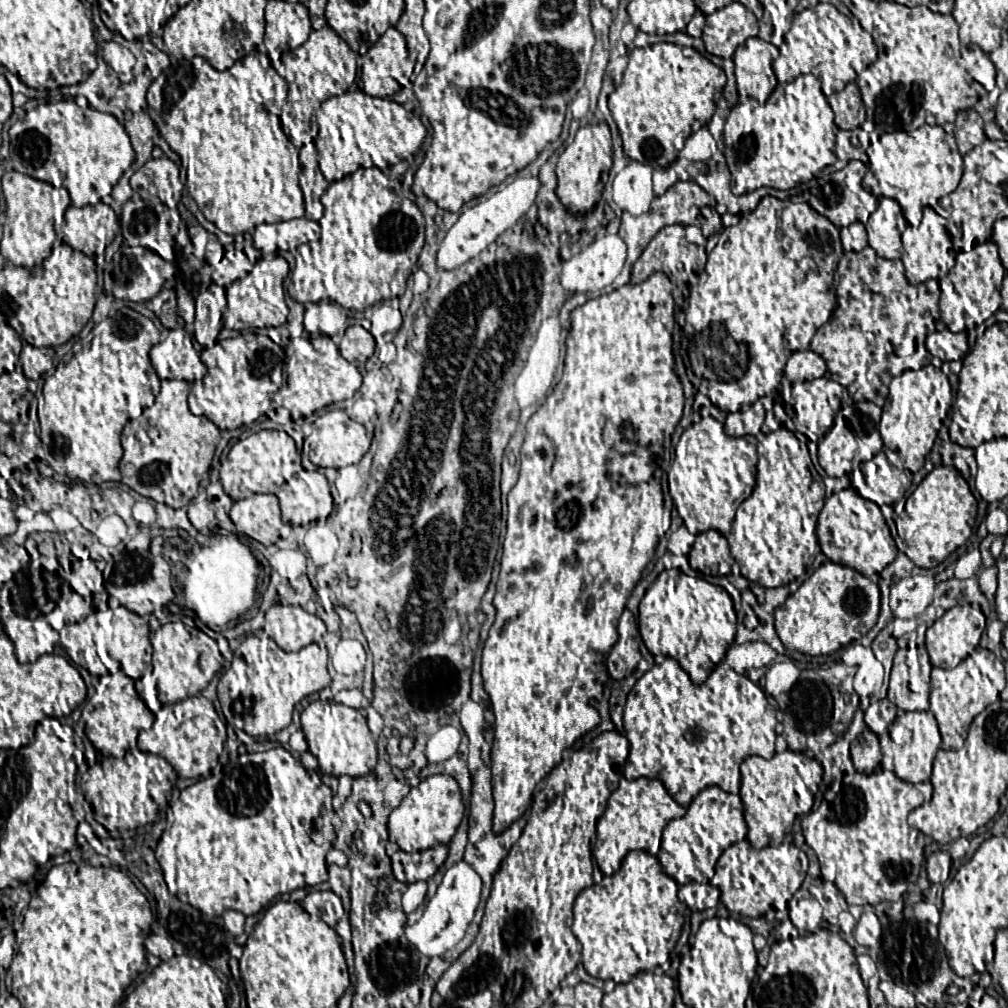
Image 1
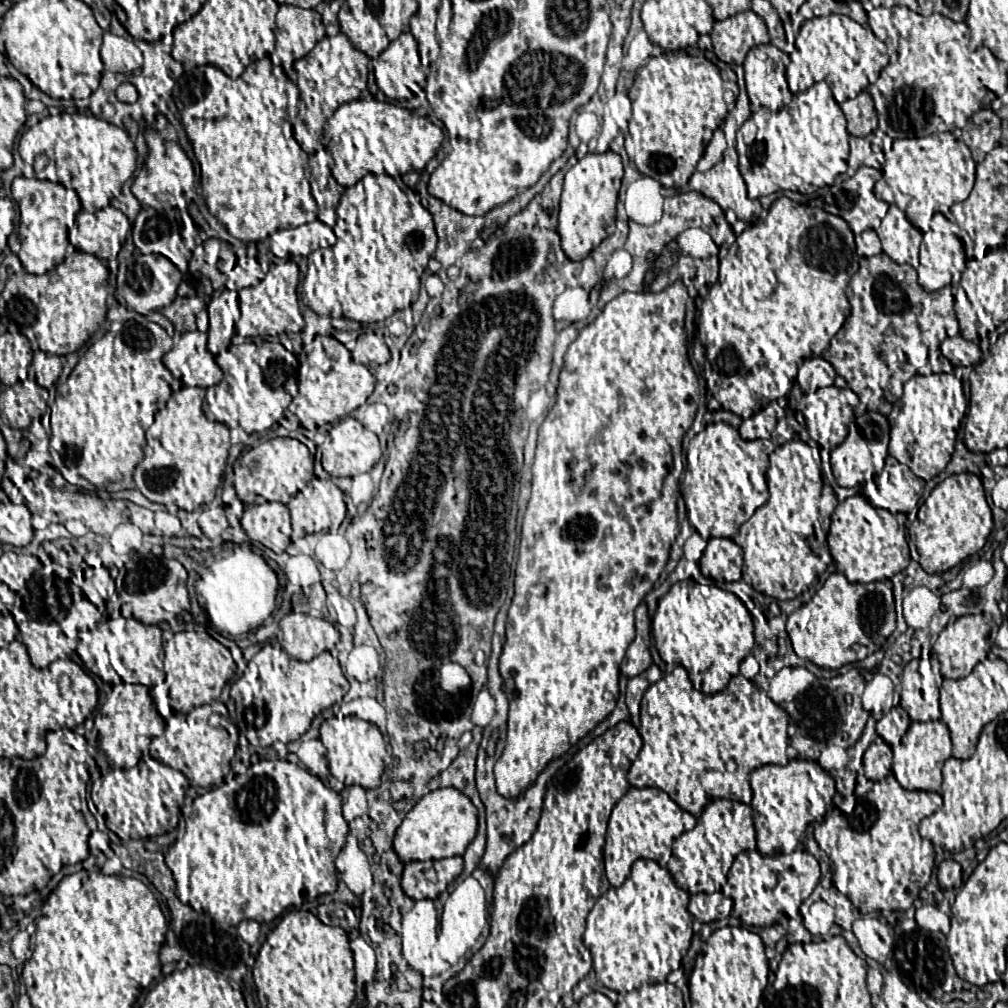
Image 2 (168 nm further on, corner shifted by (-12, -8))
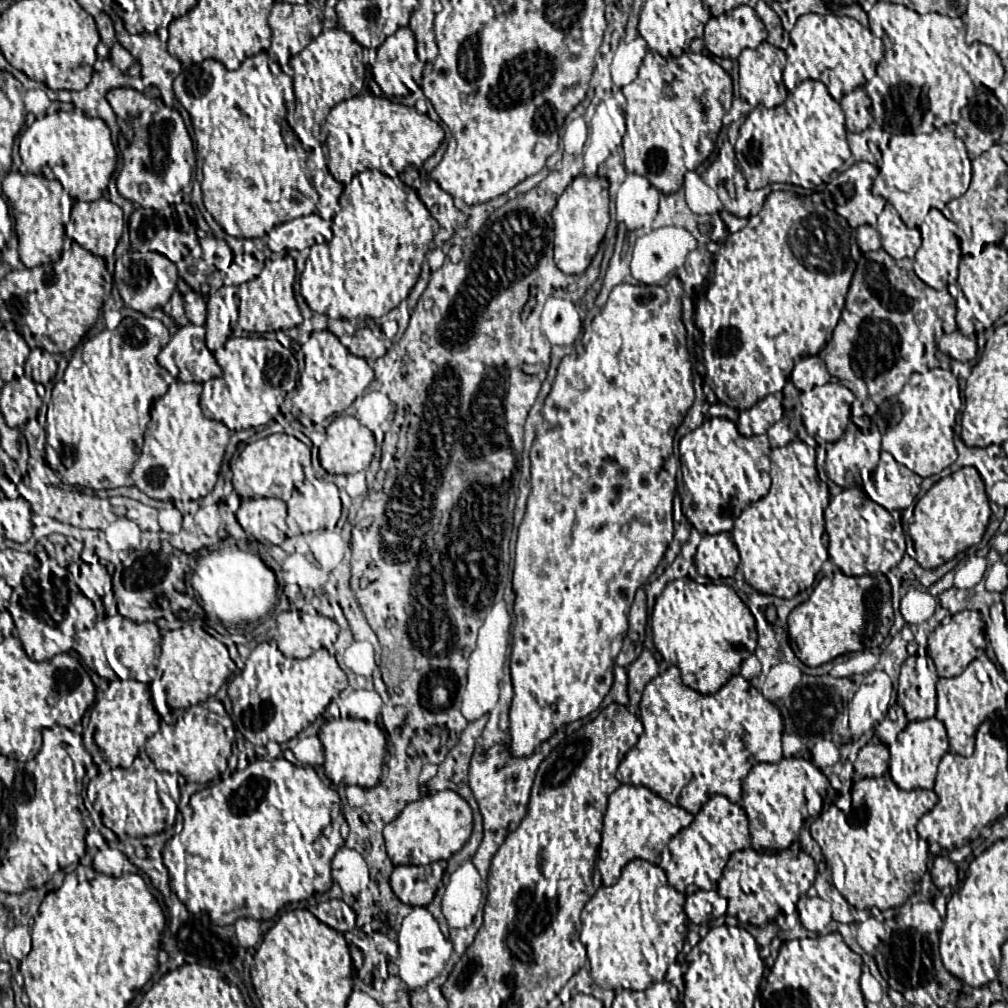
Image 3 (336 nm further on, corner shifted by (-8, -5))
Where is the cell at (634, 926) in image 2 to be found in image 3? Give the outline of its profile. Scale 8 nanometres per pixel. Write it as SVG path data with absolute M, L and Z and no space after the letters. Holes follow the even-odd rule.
M632 859L624 869L616 885L600 887L596 895L586 903L581 912L582 928L580 941L586 945L588 961L590 961L590 975L602 989L632 989L644 991L650 983L662 981L666 967L682 949L684 935L686 935L686 913L684 913L684 895L672 889L666 881L666 875L660 867Z

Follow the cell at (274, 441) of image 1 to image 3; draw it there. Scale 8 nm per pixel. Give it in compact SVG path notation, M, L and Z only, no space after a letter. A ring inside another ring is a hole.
M286 433L268 435L264 439L258 439L246 445L246 449L240 453L240 471L244 473L246 485L258 497L278 497L286 503L292 497L296 481L302 481L306 473L314 471L311 463L311 450L292 435L286 435Z

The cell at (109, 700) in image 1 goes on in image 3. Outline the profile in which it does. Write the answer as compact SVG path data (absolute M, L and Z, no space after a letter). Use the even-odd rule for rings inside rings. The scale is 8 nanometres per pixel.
M114 679L110 681L108 691L100 701L94 703L92 707L92 721L96 721L96 733L94 741L102 751L104 761L110 767L130 767L130 763L136 759L140 753L140 747L136 743L138 733L146 733L146 737L154 735L160 725L160 715L156 713L152 701L150 701L150 689L148 685L128 679Z

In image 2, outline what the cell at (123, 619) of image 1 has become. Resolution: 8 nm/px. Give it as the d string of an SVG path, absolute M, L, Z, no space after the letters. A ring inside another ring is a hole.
M134 618L126 622L128 632L128 648L124 650L124 666L132 670L132 674L126 676L124 682L132 684L144 684L154 686L156 680L164 678L162 672L162 660L164 660L164 648L162 648L162 632L158 626L146 626Z

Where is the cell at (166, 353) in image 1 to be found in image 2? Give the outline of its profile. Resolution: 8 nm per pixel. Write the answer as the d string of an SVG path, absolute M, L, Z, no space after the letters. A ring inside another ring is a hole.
M198 330L182 334L180 342L162 358L162 362L172 372L172 376L176 380L180 380L183 386L186 384L189 387L210 388L210 386L216 386L222 380L222 370L216 364L210 350L206 348L206 334L202 334Z

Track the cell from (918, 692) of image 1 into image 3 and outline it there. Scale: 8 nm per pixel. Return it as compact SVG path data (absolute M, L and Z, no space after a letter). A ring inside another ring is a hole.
M910 655L902 663L898 678L897 703L904 707L910 721L928 719L936 713L936 691L922 691L916 671L916 657Z

